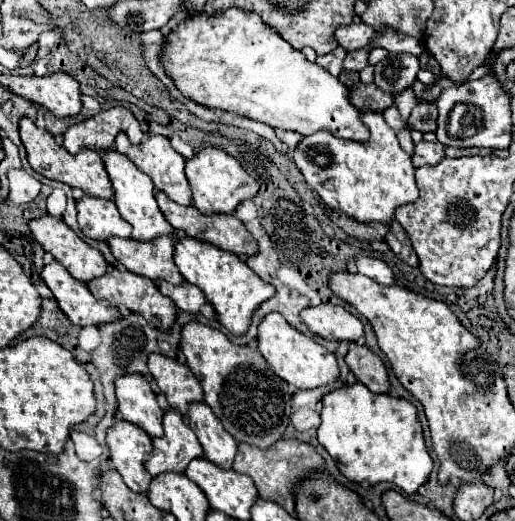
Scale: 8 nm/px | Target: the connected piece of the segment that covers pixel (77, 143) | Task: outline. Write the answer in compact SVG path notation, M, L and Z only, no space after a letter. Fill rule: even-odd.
M112 107L78 125L68 127L68 131L62 137L62 143L72 155L76 155L82 149L104 151L112 147L120 131L124 131L134 145L142 141L142 131L136 117L126 107Z

